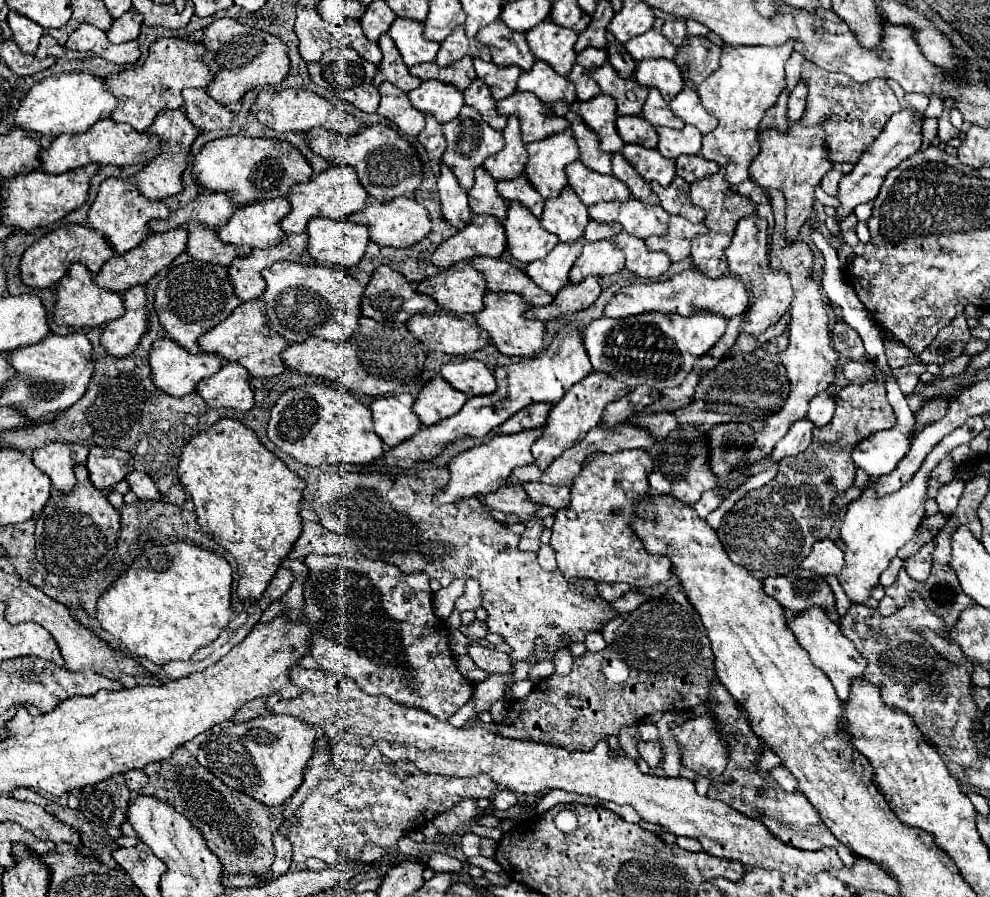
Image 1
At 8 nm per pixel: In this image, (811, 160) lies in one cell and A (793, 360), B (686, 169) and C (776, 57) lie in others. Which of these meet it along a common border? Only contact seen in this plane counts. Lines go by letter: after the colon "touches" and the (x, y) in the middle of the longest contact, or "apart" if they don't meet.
A: touches (785, 212)
B: apart
C: touches (756, 155)

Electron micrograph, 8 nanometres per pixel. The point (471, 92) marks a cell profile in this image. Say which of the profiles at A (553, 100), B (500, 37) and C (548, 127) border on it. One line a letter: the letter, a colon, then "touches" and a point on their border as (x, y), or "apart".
A: apart
B: apart
C: touches (499, 112)

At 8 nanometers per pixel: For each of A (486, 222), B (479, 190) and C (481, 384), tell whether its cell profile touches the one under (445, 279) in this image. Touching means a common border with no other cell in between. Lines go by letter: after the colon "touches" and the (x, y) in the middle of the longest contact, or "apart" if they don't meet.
A: touches (454, 263)
B: apart
C: apart

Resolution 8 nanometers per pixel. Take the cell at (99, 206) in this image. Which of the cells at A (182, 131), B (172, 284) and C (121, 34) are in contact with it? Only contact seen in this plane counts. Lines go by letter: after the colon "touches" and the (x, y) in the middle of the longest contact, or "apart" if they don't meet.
A: touches (143, 193)
B: apart
C: apart

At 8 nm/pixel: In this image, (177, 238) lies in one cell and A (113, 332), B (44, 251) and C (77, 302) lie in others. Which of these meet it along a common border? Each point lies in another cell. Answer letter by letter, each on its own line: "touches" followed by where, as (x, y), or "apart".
A: touches (133, 285)
B: touches (104, 263)
C: touches (103, 287)

